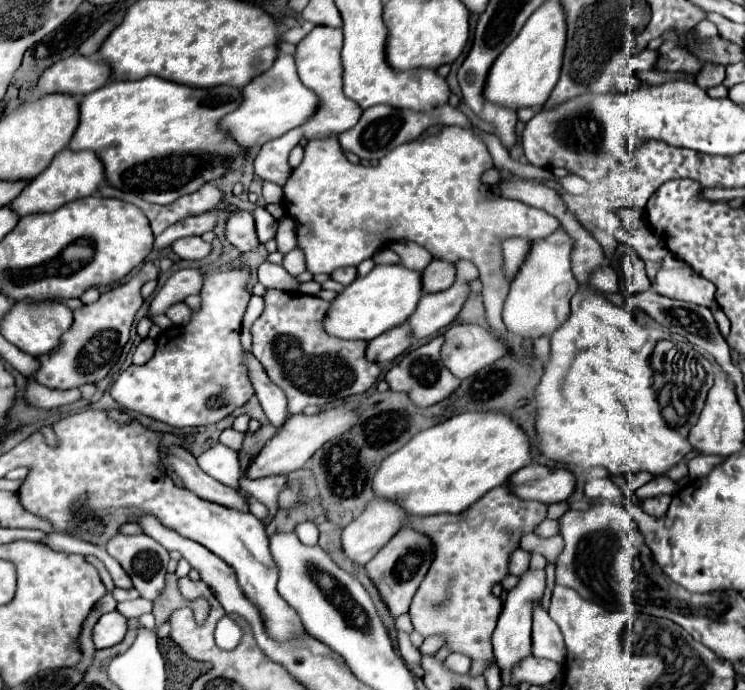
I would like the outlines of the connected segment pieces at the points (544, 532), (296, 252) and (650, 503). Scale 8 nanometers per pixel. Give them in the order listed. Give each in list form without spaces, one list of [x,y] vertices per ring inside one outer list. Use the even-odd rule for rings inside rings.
[[[543,520],[537,528],[535,528],[535,534],[541,536],[541,538],[551,538],[553,534],[559,532],[559,524],[557,520]]]
[[[293,248],[291,252],[285,254],[283,258],[283,268],[289,272],[289,274],[299,274],[305,270],[305,256],[303,256],[303,250],[301,248]]]
[[[655,496],[655,498],[645,498],[641,502],[641,508],[651,514],[651,516],[663,516],[669,506],[669,496]]]

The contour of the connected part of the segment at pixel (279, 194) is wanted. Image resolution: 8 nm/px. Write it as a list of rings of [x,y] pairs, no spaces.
[[[263,181],[262,195],[267,204],[278,203],[283,199],[283,189],[272,182]]]

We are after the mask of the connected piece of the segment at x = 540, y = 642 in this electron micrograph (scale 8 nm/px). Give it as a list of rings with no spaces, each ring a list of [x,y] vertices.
[[[537,606],[533,610],[533,656],[549,658],[549,644],[563,644],[563,636],[549,614]]]

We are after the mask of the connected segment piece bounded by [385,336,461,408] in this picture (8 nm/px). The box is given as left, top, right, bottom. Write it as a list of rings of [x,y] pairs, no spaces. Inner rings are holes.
[[[435,336],[431,342],[427,342],[425,346],[409,352],[399,364],[395,364],[387,374],[385,374],[385,380],[389,384],[391,390],[395,392],[405,392],[411,402],[415,406],[421,406],[421,408],[427,408],[427,406],[433,406],[437,402],[443,402],[447,400],[449,396],[453,396],[461,384],[459,378],[451,376],[451,372],[447,372],[447,368],[443,368],[441,360],[439,360],[439,350],[441,350],[441,344],[443,344],[443,336]]]

